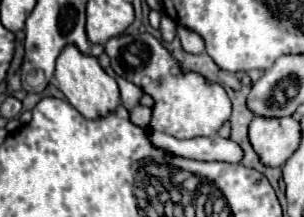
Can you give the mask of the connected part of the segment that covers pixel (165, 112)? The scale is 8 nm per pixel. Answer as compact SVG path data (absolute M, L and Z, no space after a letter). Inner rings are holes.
M121 34L105 44L105 52L111 58L115 74L125 76L129 82L143 88L145 94L153 96L153 118L151 128L165 132L175 138L197 138L215 136L223 122L231 116L231 100L223 86L207 82L195 72L183 72L165 46L151 34Z

